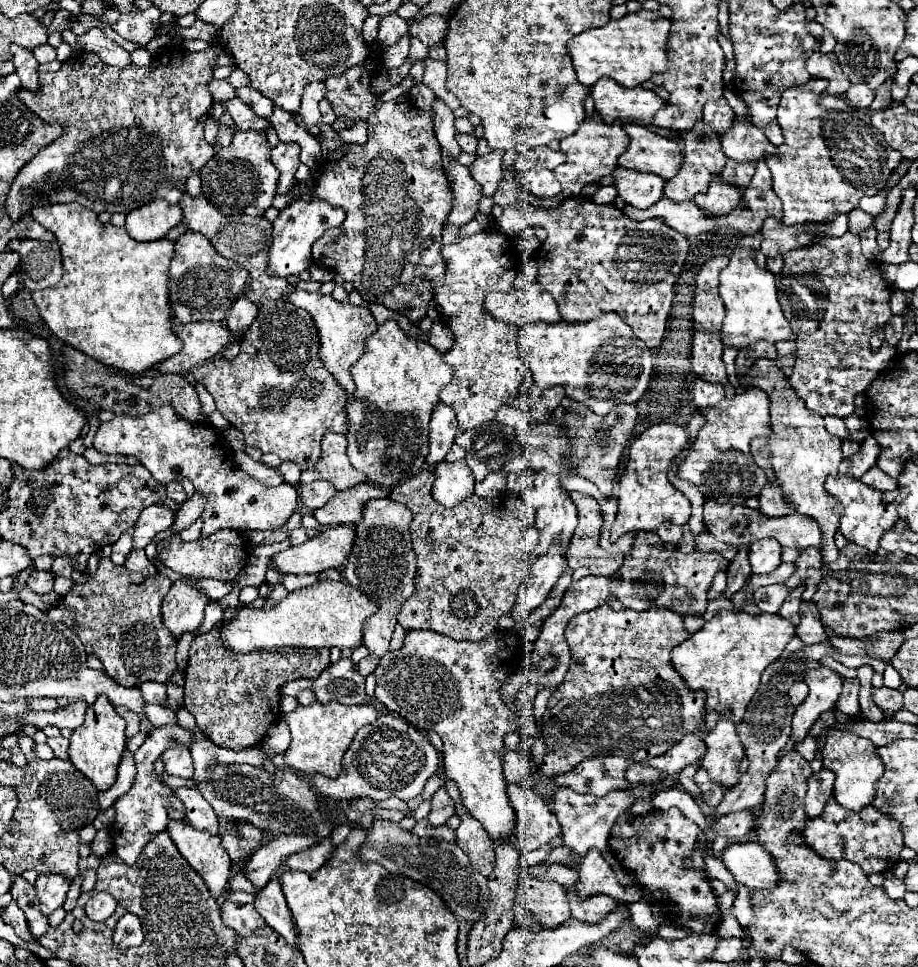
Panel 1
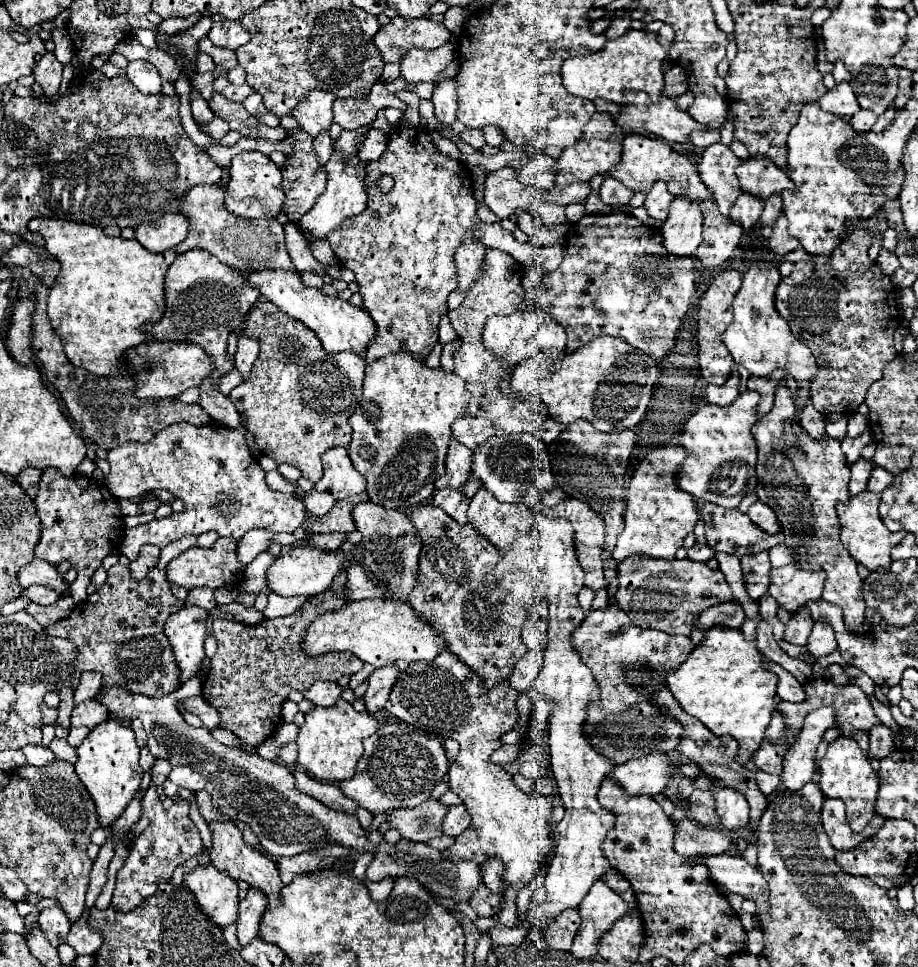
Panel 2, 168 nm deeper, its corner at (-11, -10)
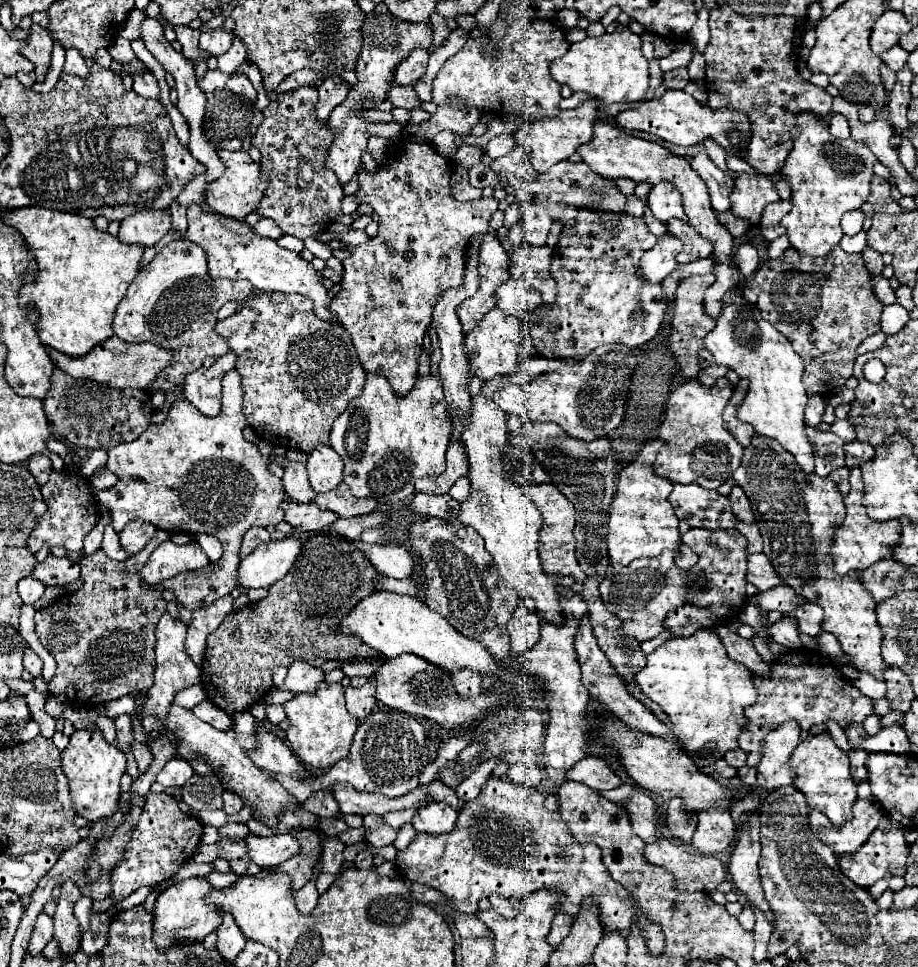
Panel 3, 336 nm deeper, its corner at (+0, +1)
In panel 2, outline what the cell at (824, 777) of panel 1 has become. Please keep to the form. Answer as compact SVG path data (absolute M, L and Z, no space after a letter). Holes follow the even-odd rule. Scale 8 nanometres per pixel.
M826 799L824 801L824 807L822 807L822 825L830 837L830 843L834 849L838 851L850 851L850 849L856 849L860 843L866 841L868 837L872 837L874 833L878 833L878 829L884 825L884 817L875 813L872 820L867 827L854 835L848 821L846 821L846 815L844 815L844 803L840 803L840 799L832 801L832 799Z

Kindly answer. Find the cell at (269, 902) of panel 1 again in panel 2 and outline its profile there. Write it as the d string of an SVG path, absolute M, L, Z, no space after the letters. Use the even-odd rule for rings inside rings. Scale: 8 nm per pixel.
M228 821L228 823L210 823L210 829L212 829L212 849L210 849L210 857L212 857L212 865L232 877L232 879L242 879L246 883L250 883L250 887L258 887L266 893L268 897L268 905L270 907L276 907L276 903L280 903L280 887L282 887L282 881L280 881L280 875L276 871L276 865L274 861L264 853L264 851L258 851L256 847L250 847L246 845L242 833L238 831L238 827Z

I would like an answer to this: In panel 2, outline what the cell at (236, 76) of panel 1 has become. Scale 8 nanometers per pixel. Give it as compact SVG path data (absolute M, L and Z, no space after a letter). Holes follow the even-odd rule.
M244 83L244 85L228 85L228 87L222 91L222 95L224 95L226 99L230 99L230 101L244 101L248 93L252 93L252 87L246 85L246 83Z

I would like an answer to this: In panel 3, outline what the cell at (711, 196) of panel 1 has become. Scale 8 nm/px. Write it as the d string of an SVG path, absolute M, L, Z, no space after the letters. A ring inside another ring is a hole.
M669 220L667 226L669 226L669 230L675 236L679 236L685 242L681 254L677 256L679 262L695 262L699 258L707 258L707 256L713 254L713 242L705 240L703 236L699 236L699 232L695 232L693 226L689 226L687 222L683 222L683 220Z

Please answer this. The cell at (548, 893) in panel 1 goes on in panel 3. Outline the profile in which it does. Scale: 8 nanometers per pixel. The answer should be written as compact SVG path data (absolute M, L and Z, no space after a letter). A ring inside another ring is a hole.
M559 912L559 914L555 916L555 920L553 920L553 926L551 926L551 932L549 932L549 936L547 936L547 942L549 942L551 946L557 946L557 944L569 934L571 922L573 922L573 918L571 918L569 914Z

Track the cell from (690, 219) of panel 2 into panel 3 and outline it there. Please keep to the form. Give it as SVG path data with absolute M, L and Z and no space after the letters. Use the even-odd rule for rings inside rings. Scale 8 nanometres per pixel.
M667 232L659 242L641 256L641 274L649 282L663 282L677 268L677 254L683 248L683 240Z

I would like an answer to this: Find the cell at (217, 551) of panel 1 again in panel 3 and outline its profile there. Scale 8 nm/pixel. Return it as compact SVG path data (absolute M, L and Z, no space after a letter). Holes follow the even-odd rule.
M171 540L159 544L149 556L147 564L141 570L141 576L147 584L161 584L181 572L199 570L209 564L207 554L199 546L199 542L189 542L179 546Z

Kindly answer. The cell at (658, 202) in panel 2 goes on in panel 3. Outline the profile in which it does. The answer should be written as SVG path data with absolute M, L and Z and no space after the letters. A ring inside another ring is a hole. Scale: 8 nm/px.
M663 180L651 188L651 192L647 196L647 204L649 204L649 210L653 212L653 216L659 218L661 222L667 222L669 218L675 218L675 216L679 216L681 220L687 220L683 204L681 204L681 194L667 180Z

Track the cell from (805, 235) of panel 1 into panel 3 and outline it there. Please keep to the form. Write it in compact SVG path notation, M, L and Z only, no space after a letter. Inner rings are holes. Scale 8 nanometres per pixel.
M775 202L769 204L763 210L759 230L767 240L775 240L777 236L783 236L787 230L781 226L781 218L791 210L791 202Z

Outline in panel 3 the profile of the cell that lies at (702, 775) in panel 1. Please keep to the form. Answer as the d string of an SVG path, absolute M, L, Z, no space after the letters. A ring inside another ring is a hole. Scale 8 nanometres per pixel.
M673 796L673 800L669 800L665 820L669 824L669 832L673 838L679 838L683 842L691 842L695 826L697 826L697 812L685 812L681 798Z

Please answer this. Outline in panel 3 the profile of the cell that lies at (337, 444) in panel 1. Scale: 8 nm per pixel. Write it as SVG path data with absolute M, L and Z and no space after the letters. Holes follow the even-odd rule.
M317 446L307 460L309 482L315 492L329 492L343 482L343 460L331 446Z

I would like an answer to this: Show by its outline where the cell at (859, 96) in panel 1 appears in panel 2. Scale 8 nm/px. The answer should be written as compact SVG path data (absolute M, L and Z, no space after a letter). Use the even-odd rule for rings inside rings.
M860 109L852 119L850 119L850 127L858 133L858 135L862 135L862 133L866 133L866 131L870 131L872 129L872 125L876 123L876 115L872 113L872 111L864 111L864 109Z

